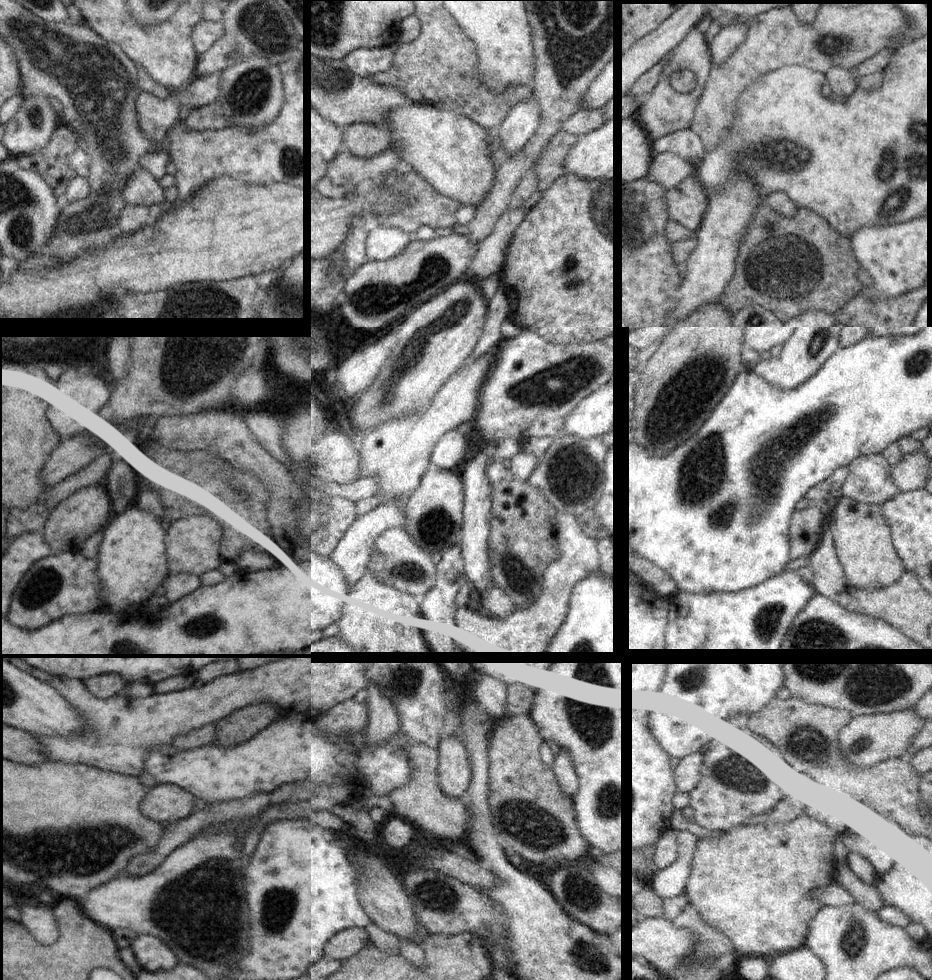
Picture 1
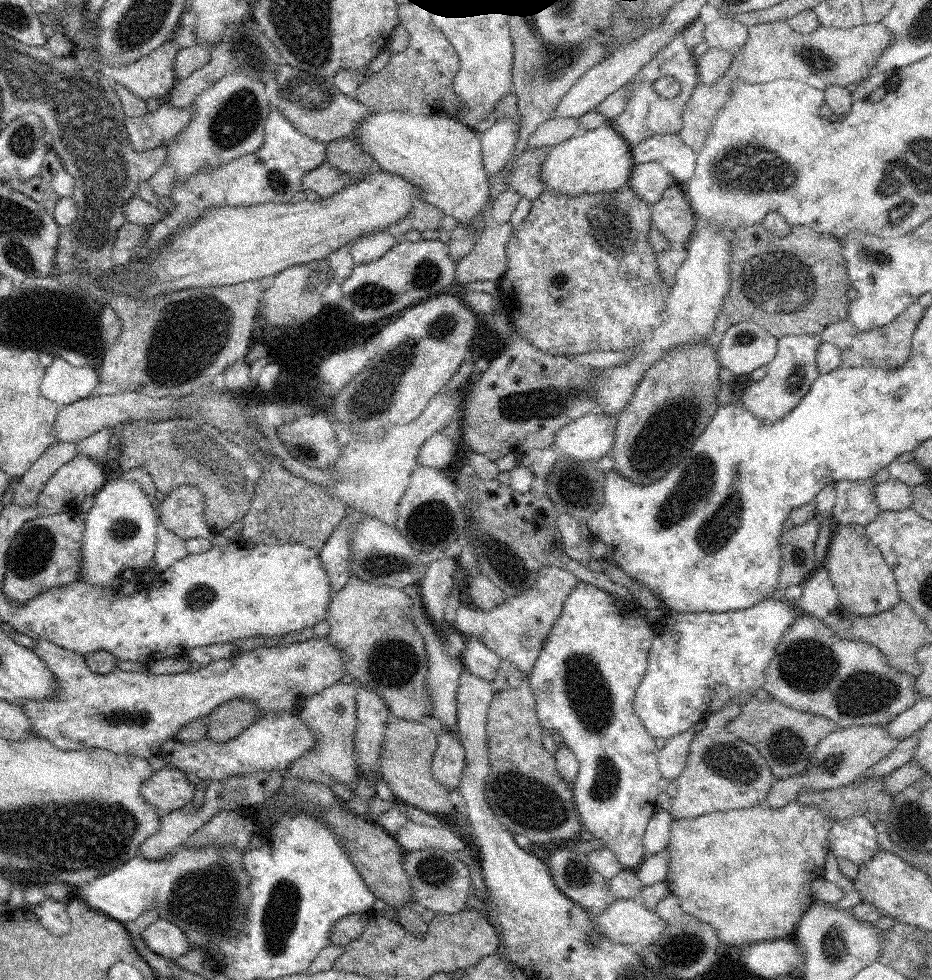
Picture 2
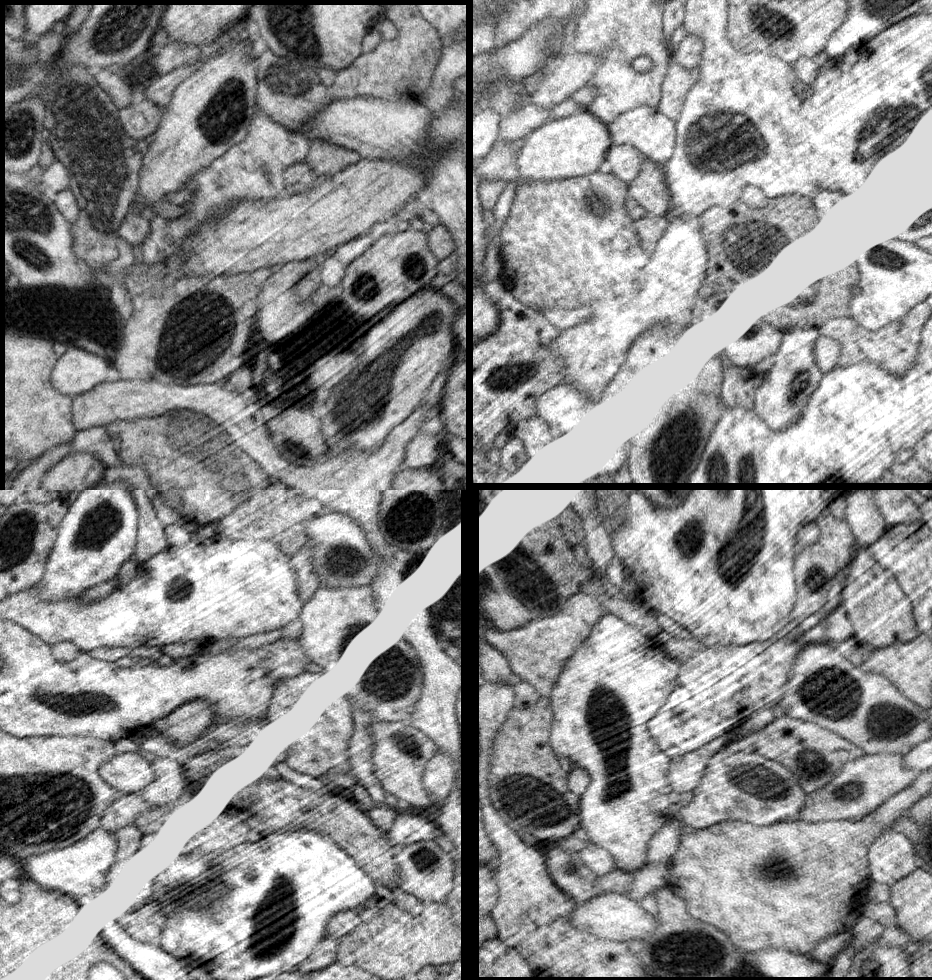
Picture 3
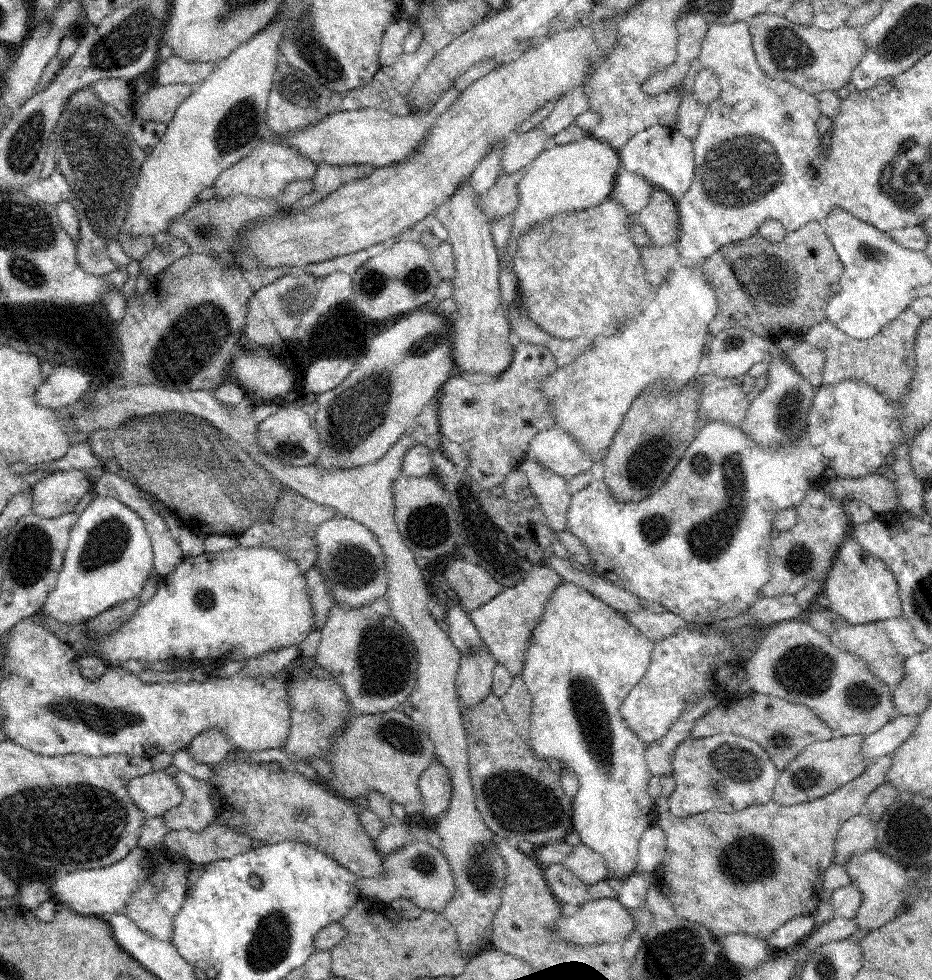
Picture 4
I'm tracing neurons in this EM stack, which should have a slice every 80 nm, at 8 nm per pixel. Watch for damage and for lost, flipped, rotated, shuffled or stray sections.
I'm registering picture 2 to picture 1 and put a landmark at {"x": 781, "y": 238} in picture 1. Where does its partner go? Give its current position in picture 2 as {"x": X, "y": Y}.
{"x": 778, "y": 253}

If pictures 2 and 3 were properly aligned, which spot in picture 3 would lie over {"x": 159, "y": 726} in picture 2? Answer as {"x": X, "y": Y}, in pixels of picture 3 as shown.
{"x": 125, "y": 711}

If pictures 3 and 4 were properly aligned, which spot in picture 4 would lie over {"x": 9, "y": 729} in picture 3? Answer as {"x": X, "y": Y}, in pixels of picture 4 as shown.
{"x": 45, "y": 745}

